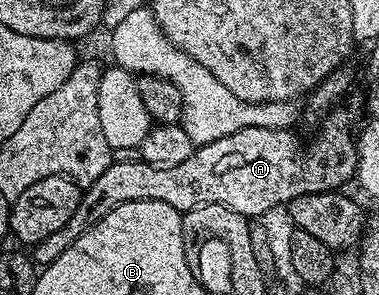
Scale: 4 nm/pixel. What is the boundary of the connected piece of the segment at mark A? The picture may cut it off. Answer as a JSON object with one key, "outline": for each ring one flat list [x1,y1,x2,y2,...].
{"outline":[[343,107,333,109,315,133,308,153,300,146,292,129,246,127,234,131,234,135,214,139,214,143,195,146,190,159,175,167,154,167,139,159,113,160,106,171,81,192,74,215,70,215,58,231,31,246,30,256,40,267,54,263,78,235,110,215,114,207,122,207,122,203,157,201,170,203,170,207,181,211,197,209,199,205,224,205,241,217,251,219,307,193,339,190,356,176,356,137,347,111]]}

